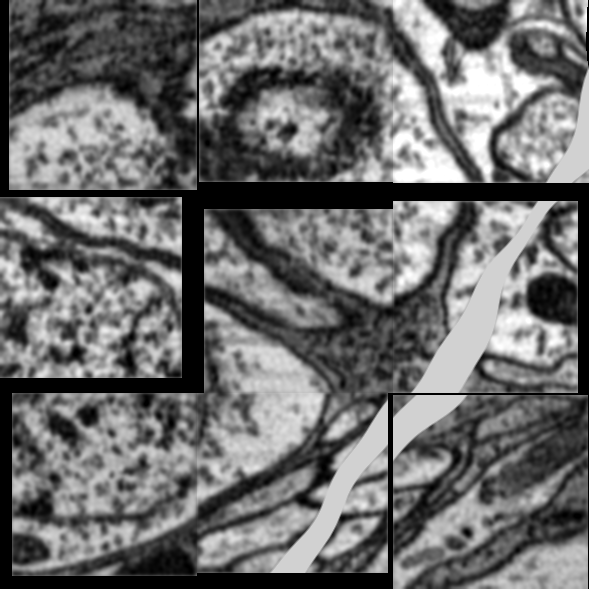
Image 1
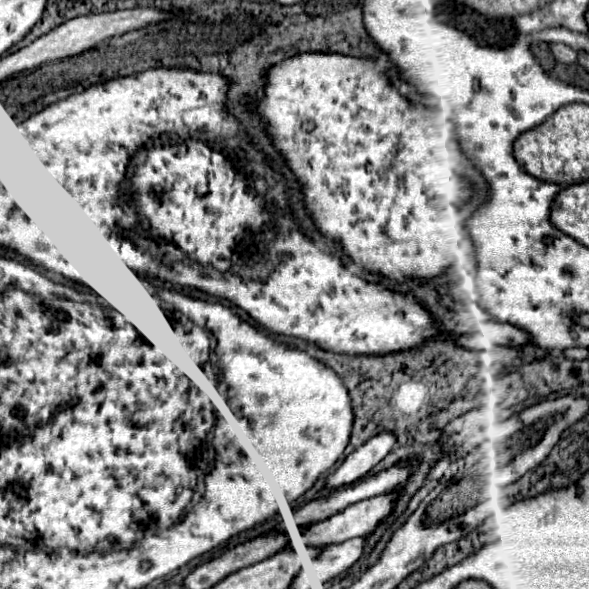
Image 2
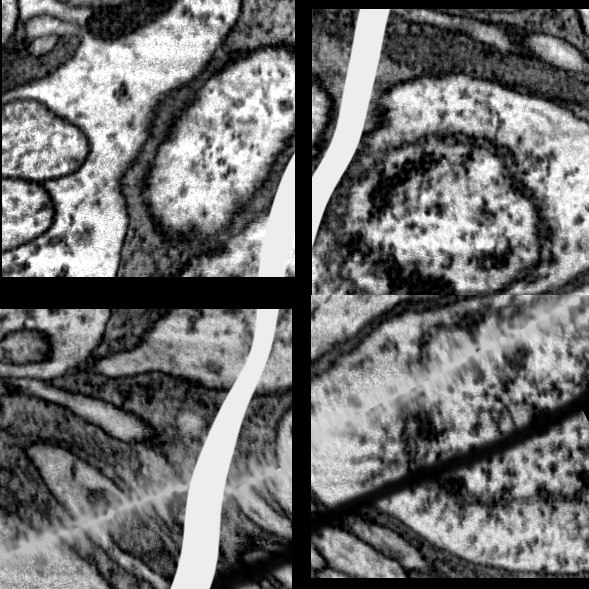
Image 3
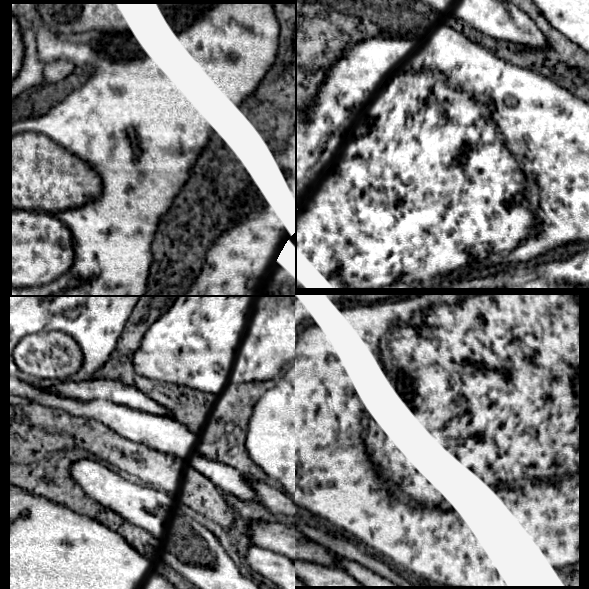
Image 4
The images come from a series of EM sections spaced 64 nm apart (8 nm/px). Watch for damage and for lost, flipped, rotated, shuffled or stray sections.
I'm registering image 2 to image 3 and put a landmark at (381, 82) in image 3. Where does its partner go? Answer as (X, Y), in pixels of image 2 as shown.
(257, 66)

